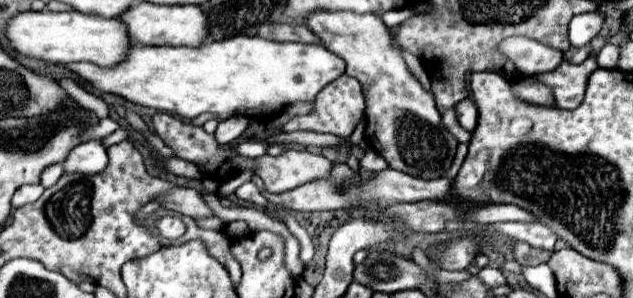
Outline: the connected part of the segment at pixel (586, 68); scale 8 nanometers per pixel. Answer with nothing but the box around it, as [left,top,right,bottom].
[535,58,598,109]

